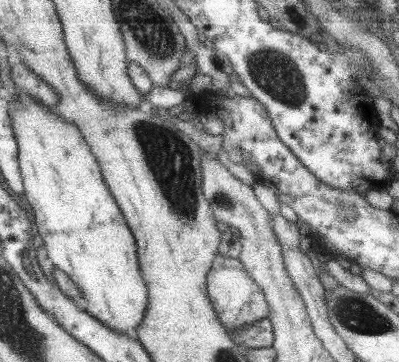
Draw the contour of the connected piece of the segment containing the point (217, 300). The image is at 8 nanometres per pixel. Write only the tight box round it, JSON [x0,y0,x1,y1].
[206,253,270,332]

